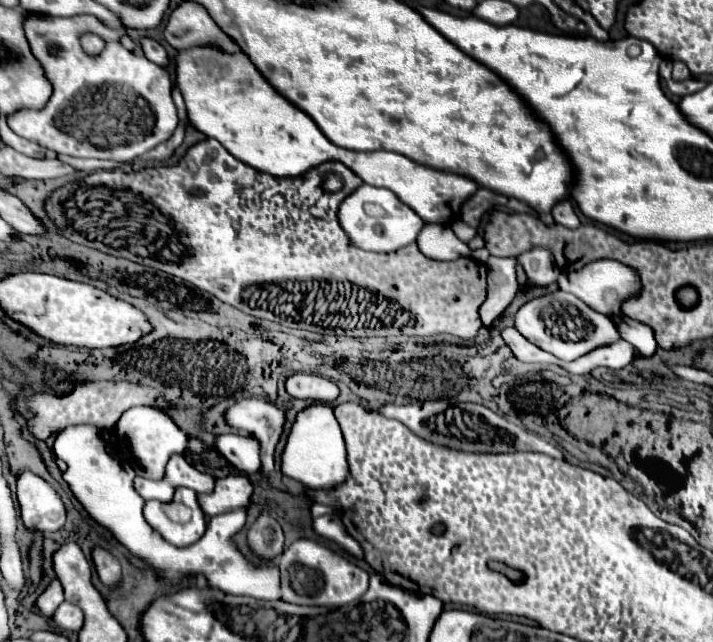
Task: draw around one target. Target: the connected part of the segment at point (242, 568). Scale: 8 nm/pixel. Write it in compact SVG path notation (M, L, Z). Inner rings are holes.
M77 424L61 430L53 444L57 458L67 462L67 472L63 478L71 486L77 500L85 506L93 520L109 528L113 536L135 556L143 558L149 566L159 570L167 580L179 580L187 572L203 572L207 582L229 594L253 596L257 600L281 600L281 578L279 566L265 562L261 566L249 562L233 542L233 536L245 526L245 510L227 512L225 516L215 516L207 522L205 536L191 544L189 548L173 548L167 544L159 532L155 532L143 518L143 498L133 490L133 468L101 438L101 432L89 424Z

